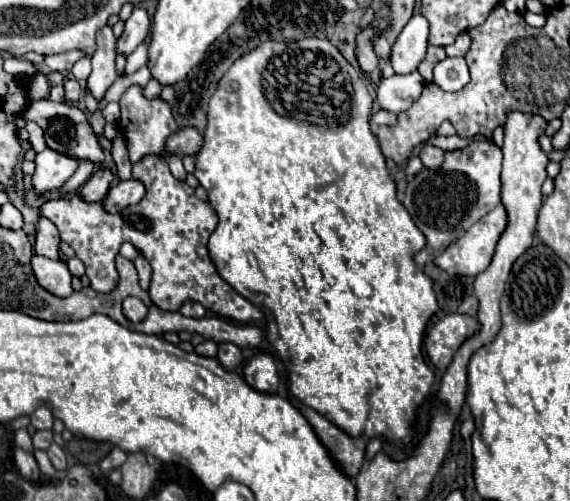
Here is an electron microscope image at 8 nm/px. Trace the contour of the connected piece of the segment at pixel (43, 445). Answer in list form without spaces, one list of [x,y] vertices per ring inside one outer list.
[[[35,431],[33,433],[33,447],[35,449],[49,449],[49,445],[51,445],[51,441],[53,441],[53,433],[51,431]]]

